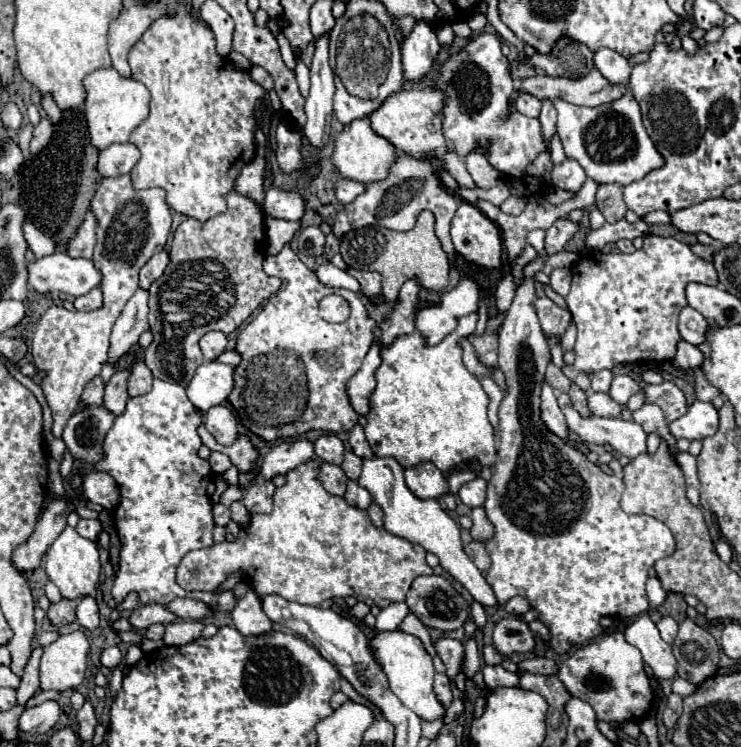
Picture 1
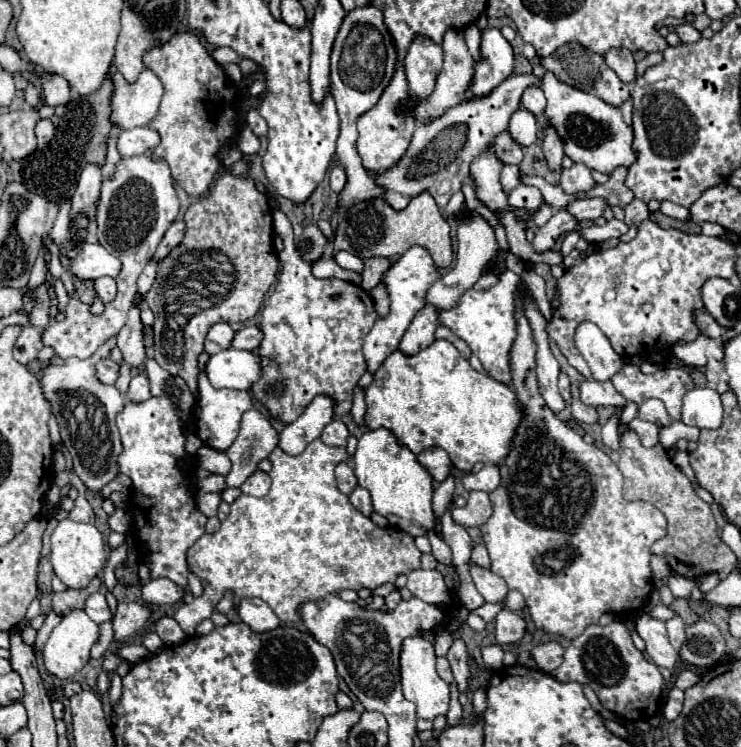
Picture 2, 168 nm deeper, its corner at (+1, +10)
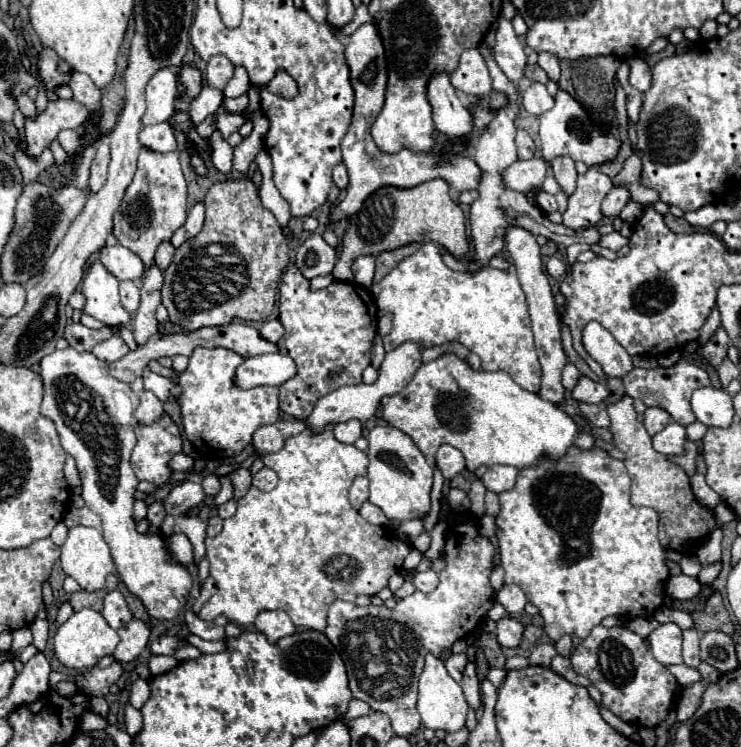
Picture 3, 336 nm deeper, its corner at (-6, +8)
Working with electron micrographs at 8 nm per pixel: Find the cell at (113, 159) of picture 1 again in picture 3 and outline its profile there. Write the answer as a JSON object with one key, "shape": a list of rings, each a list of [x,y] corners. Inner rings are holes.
{"shape":[[[157,123],[157,125],[149,125],[147,127],[147,147],[151,147],[153,151],[177,151],[177,139],[175,139],[175,131],[169,123]]]}

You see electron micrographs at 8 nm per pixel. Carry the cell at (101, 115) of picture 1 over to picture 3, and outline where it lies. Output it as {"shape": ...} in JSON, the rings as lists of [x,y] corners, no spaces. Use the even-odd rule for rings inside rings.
{"shape":[[[159,69],[147,85],[147,111],[143,115],[143,125],[153,125],[169,121],[175,113],[175,99],[179,95],[177,75],[173,69]]]}

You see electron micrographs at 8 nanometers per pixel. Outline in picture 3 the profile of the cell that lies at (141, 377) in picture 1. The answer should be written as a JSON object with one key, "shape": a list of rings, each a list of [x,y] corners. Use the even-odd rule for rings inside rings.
{"shape":[[[143,391],[141,393],[141,405],[135,411],[135,419],[141,425],[151,425],[155,423],[159,417],[163,415],[163,403],[151,393],[151,391]]]}

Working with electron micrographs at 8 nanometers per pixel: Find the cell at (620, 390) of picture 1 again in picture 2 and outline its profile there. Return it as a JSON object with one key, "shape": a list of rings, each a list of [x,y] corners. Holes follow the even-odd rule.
{"shape":[[[624,365],[620,373],[612,377],[612,383],[628,401],[642,403],[650,397],[660,399],[672,421],[680,419],[682,397],[694,387],[690,375],[680,367],[664,367],[654,375],[644,375],[636,365]]]}

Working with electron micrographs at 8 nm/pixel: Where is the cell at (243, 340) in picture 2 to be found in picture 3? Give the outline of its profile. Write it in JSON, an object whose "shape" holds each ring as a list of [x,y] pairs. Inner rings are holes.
{"shape":[[[267,319],[263,325],[261,325],[261,335],[271,341],[271,343],[277,343],[281,337],[283,337],[283,325],[279,323],[279,319]]]}

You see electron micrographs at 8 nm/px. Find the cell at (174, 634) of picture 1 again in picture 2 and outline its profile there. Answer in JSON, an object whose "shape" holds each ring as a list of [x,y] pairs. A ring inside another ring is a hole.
{"shape":[[[320,439],[312,441],[304,453],[292,457],[282,449],[274,449],[268,457],[272,461],[272,487],[266,497],[256,499],[250,495],[240,495],[232,503],[230,515],[222,521],[222,527],[214,535],[202,535],[186,553],[188,569],[200,579],[206,581],[204,595],[194,599],[192,605],[182,605],[176,609],[176,623],[184,629],[186,635],[194,635],[196,627],[212,615],[212,609],[224,595],[224,591],[234,591],[234,601],[242,597],[258,597],[270,605],[280,621],[298,623],[298,607],[304,601],[314,601],[342,589],[376,589],[384,583],[394,583],[398,575],[408,575],[414,569],[420,569],[422,553],[414,545],[414,537],[394,529],[378,527],[370,517],[362,515],[352,507],[348,495],[340,493],[334,481],[336,463],[348,461],[344,447],[328,447]]]}

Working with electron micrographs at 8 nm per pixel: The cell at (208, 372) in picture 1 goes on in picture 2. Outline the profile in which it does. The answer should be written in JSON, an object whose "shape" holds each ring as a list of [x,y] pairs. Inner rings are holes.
{"shape":[[[230,347],[210,355],[204,373],[214,389],[248,389],[260,377],[260,357]]]}

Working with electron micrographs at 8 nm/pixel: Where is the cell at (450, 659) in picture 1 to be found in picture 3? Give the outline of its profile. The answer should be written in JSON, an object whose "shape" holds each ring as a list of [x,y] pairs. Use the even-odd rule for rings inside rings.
{"shape":[[[467,663],[465,671],[463,671],[461,687],[463,687],[463,693],[465,693],[467,703],[469,703],[475,711],[479,711],[479,707],[481,707],[481,687],[479,687],[479,679],[477,679],[475,665],[473,665],[473,663]]]}

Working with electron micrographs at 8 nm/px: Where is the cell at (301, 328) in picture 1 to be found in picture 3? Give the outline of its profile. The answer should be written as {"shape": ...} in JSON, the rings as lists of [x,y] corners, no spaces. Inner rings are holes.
{"shape":[[[287,267],[279,285],[279,319],[287,333],[283,339],[279,339],[277,347],[283,355],[289,355],[297,363],[297,375],[279,387],[279,405],[287,415],[305,419],[311,415],[317,399],[331,393],[333,389],[361,381],[363,369],[371,363],[371,345],[377,335],[377,307],[369,289],[361,285],[333,281],[327,289],[311,291],[309,281],[301,275],[301,271],[297,267]]]}

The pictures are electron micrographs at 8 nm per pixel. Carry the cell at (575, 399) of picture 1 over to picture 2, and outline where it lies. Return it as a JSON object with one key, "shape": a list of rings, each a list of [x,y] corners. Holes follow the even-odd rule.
{"shape":[[[576,381],[572,383],[572,415],[574,415],[574,419],[578,419],[582,423],[596,423],[598,421],[596,409],[590,405],[584,405],[580,401],[580,389],[578,389]]]}

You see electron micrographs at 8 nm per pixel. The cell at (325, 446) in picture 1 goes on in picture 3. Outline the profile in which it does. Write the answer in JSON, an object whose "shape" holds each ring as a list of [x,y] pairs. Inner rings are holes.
{"shape":[[[351,419],[335,425],[335,439],[341,443],[355,443],[361,437],[361,421]]]}

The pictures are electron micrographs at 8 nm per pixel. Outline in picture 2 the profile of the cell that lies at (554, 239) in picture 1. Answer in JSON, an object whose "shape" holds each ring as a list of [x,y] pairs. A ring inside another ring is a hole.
{"shape":[[[580,199],[580,201],[568,203],[564,209],[568,209],[568,213],[572,213],[572,217],[576,217],[576,221],[582,221],[582,219],[600,217],[604,207],[606,207],[604,199]]]}

